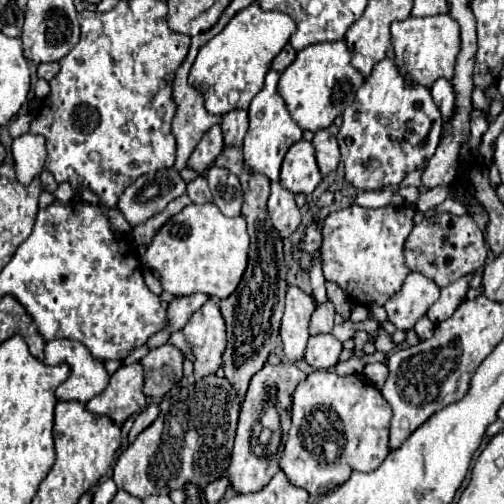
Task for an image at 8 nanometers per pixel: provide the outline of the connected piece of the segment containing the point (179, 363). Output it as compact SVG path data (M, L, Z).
M170 343L152 349L142 359L144 377L146 377L144 383L146 397L162 399L164 395L168 395L182 379L184 361L186 357L182 355L182 351Z

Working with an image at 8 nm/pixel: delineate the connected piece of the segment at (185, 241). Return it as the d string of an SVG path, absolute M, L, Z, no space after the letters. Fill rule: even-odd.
M192 203L166 221L144 259L150 269L160 273L164 291L174 297L206 293L210 297L226 299L236 291L244 267L248 265L248 231L244 217L224 217L214 203Z

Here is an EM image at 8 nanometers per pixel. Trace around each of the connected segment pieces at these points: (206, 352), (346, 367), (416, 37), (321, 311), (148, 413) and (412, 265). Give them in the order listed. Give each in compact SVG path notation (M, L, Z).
M208 299L190 317L182 331L196 355L194 379L200 381L204 375L216 373L216 369L222 365L222 353L226 347L226 327L224 317L220 315L218 299Z
M376 351L374 355L365 355L360 359L349 359L336 364L336 373L338 373L338 375L352 375L352 373L360 373L362 367L365 367L370 363L382 361L384 358L384 353Z
M450 15L408 17L404 21L394 21L390 31L396 63L414 83L432 87L432 83L440 77L452 79L456 55L460 51L460 25L456 23L456 19L452 19Z
M326 301L324 305L316 307L310 319L310 335L314 333L330 333L334 327L334 305Z
M154 403L154 405L148 405L148 407L136 417L136 421L134 421L132 429L130 429L130 435L128 435L130 443L140 435L140 431L144 431L146 427L150 427L150 425L158 419L158 415L160 415L160 407L158 407L156 403Z
M440 213L430 219L422 219L412 233L408 235L408 241L404 245L404 257L410 271L418 271L432 279L438 287L446 287L460 279L466 273L474 273L480 269L486 261L486 243L482 231L476 227L474 219L470 215L448 215Z

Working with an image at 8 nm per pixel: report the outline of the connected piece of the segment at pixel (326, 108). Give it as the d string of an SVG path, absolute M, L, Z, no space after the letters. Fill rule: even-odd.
M344 39L334 43L316 43L298 51L294 63L282 73L278 93L282 95L292 119L300 129L328 129L332 121L354 101L356 91L364 83L364 75L352 67L352 55Z

